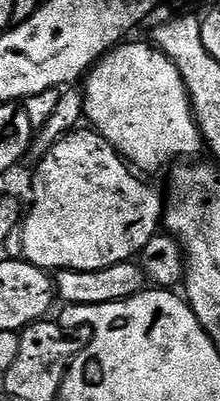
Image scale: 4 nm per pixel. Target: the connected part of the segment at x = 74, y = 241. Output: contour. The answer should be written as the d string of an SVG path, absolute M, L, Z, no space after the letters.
M81 127L53 144L40 158L37 202L28 206L19 230L24 260L46 271L99 271L134 260L163 225L163 197L131 168L128 161L92 128Z

